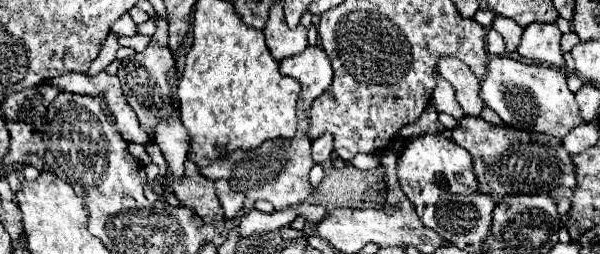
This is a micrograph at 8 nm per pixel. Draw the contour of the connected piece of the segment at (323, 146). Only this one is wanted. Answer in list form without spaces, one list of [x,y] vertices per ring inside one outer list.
[[[322,135],[320,139],[316,139],[312,143],[312,159],[316,165],[322,165],[326,161],[330,161],[330,153],[332,153],[332,137],[330,135]]]

